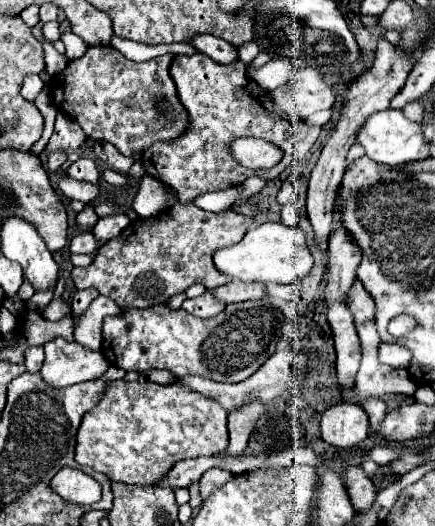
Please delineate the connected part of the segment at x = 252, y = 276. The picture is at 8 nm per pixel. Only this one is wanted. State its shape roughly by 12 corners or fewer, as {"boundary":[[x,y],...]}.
{"boundary":[[265,222],[215,252],[219,272],[291,284],[313,268],[299,228]]}

